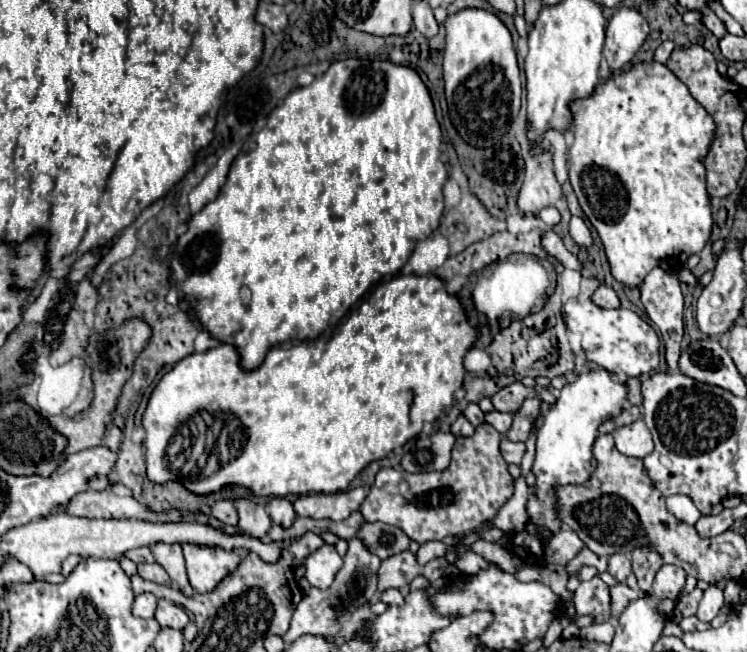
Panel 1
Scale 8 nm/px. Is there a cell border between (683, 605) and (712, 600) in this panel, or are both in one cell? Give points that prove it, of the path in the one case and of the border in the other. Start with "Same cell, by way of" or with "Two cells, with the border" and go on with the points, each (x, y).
Two cells, with the border (696, 615), (700, 600), (703, 596), (703, 591)

